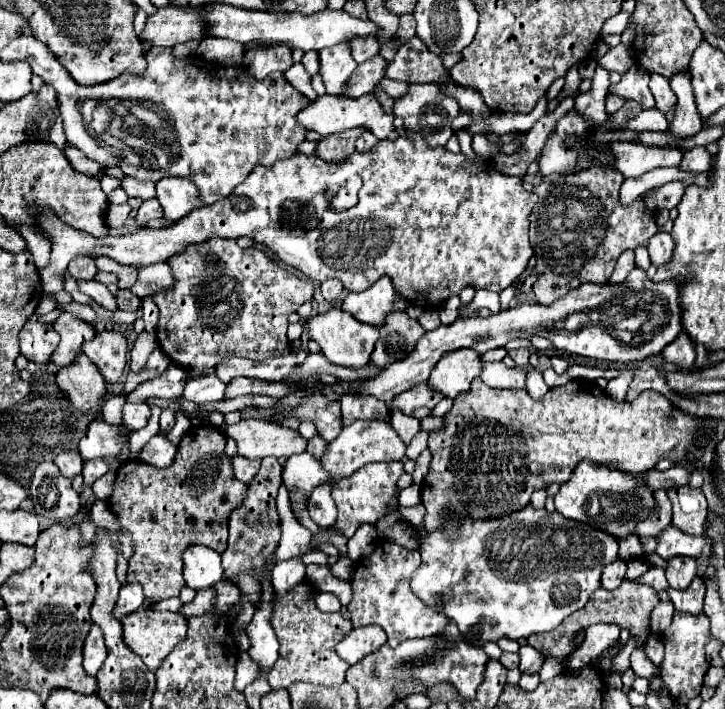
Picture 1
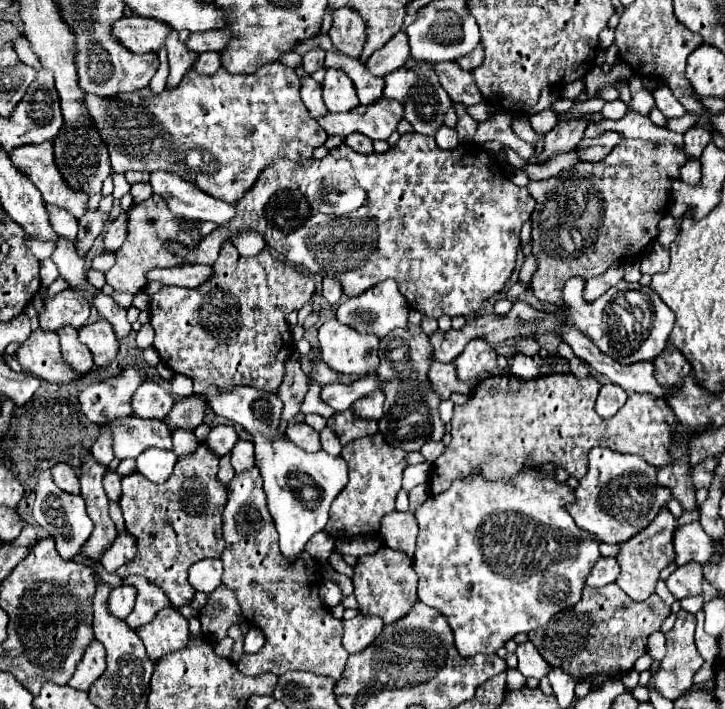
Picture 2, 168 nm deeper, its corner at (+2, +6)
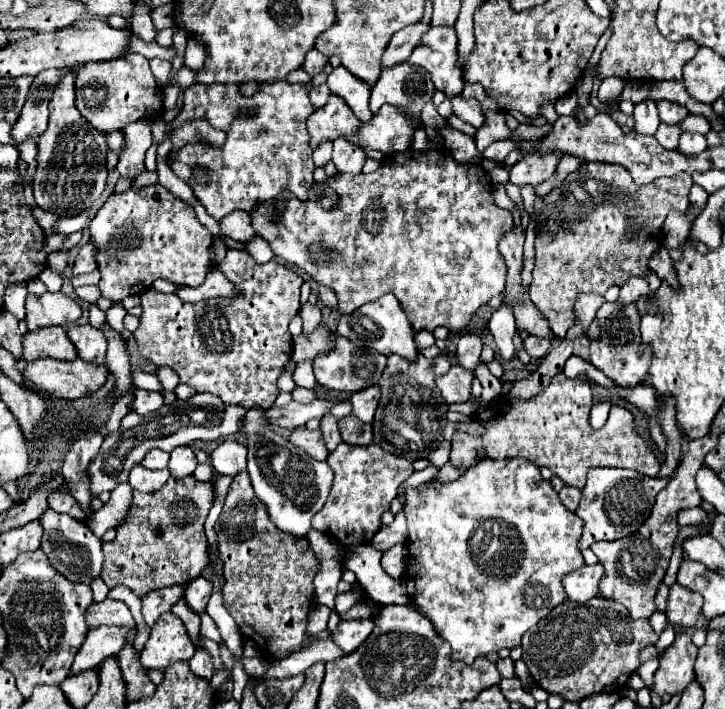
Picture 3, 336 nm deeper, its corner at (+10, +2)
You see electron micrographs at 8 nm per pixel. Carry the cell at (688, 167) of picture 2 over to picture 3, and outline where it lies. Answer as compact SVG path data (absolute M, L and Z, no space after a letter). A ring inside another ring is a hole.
M693 185L691 187L689 193L689 201L691 203L697 203L697 205L701 205L701 207L705 207L705 201L707 201L707 197L709 197L709 193L701 187L701 185Z

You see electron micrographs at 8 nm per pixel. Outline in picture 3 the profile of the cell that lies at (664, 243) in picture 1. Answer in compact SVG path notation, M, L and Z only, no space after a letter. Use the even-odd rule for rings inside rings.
M649 273L647 275L641 275L641 277L631 277L623 287L621 287L621 293L619 293L619 301L623 305L631 303L631 301L637 301L643 293L649 291Z

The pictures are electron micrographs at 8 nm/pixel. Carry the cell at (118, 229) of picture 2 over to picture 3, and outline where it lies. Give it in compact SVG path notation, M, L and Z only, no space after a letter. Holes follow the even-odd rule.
M89 241L87 245L81 247L79 255L75 257L75 265L73 265L73 275L81 275L81 273L89 273L93 269L97 269L97 247L93 241Z

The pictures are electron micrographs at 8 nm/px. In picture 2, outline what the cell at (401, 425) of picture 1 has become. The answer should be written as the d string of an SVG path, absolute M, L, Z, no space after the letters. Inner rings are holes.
M417 325L407 329L395 329L385 339L381 339L379 349L381 365L377 377L385 383L385 405L383 417L379 419L379 433L393 447L405 451L419 451L427 441L441 441L445 435L445 423L439 417L441 397L429 387L429 367L433 363L433 349L429 337Z

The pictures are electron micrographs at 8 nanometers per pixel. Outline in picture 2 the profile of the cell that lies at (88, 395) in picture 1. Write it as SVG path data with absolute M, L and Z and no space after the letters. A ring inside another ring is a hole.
M59 327L57 329L57 335L61 339L61 353L63 353L63 359L75 369L79 371L81 375L89 373L95 363L93 363L93 355L89 353L89 349L77 339L77 329L75 327Z

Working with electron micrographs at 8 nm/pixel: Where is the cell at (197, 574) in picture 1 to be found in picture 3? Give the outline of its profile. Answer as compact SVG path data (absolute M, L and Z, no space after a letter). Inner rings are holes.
M199 575L197 579L193 579L193 583L185 587L185 601L189 603L191 609L195 609L197 613L203 613L211 593L213 593L213 583L203 575Z

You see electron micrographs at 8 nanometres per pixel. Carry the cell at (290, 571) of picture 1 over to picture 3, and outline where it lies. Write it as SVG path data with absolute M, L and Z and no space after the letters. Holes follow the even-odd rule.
M251 407L243 417L243 429L247 437L249 449L249 465L247 471L251 475L251 483L255 495L267 507L269 519L277 525L279 531L305 537L311 529L313 515L321 511L325 505L329 491L333 487L333 471L327 461L315 461L299 447L293 447L285 437L271 429L269 419L265 417L265 409Z

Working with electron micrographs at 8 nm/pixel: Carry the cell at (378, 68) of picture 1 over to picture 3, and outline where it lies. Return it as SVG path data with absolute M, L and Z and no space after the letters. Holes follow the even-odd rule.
M413 23L413 25L407 25L403 27L401 31L397 31L389 45L385 47L383 51L383 57L381 57L381 67L393 67L397 63L403 63L407 61L409 57L409 51L413 51L413 47L417 47L417 43L421 41L421 35L429 29L429 25L423 25L423 23Z

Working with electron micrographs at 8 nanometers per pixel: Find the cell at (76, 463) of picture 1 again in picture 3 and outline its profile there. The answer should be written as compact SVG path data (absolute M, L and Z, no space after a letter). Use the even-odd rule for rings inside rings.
M53 491L53 493L49 495L49 507L51 507L53 511L73 515L73 517L79 519L79 521L83 521L83 517L85 517L85 513L79 509L77 501L75 501L71 495L63 493L63 491Z

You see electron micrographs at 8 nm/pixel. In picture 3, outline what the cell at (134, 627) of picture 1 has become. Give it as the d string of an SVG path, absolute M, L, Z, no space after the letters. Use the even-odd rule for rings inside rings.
M165 613L153 625L149 641L141 653L141 665L145 669L165 669L181 659L189 661L193 657L195 645L191 643L187 629L179 617Z

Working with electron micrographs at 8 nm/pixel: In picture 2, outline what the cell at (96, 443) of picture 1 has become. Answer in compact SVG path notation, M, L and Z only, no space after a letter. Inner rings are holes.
M123 417L109 425L113 431L113 449L117 459L135 459L149 447L171 449L171 433L159 419Z

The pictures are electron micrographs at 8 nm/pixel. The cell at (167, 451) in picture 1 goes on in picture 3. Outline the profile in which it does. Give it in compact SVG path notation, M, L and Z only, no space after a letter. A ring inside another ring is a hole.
M133 467L131 475L129 475L131 487L141 491L141 493L159 491L165 485L167 479L169 479L169 469L151 471L151 469L145 469L145 467Z

